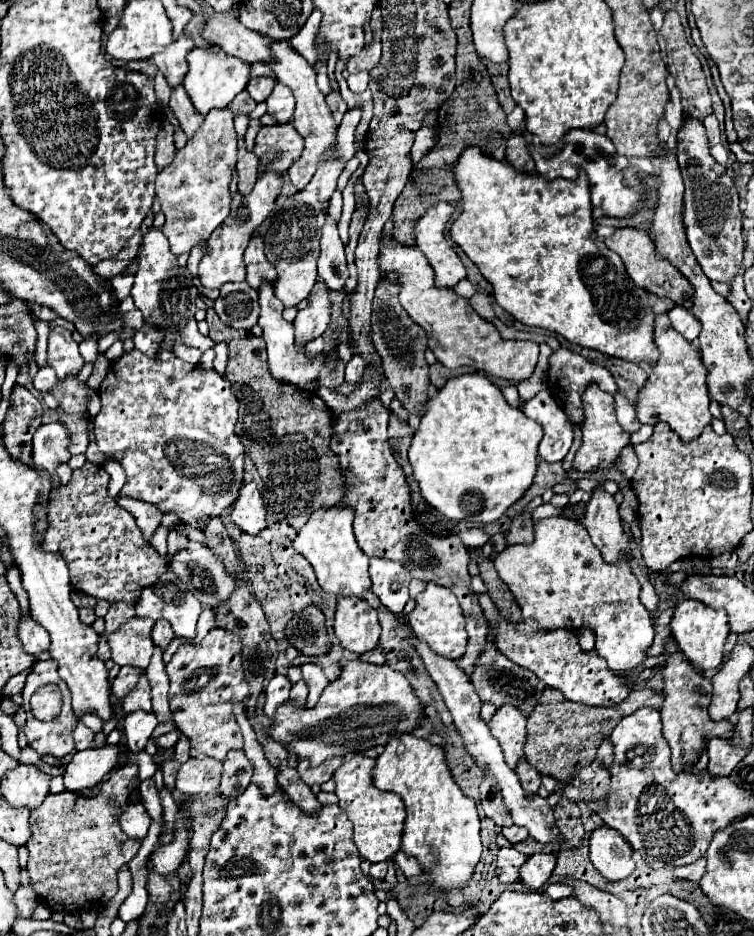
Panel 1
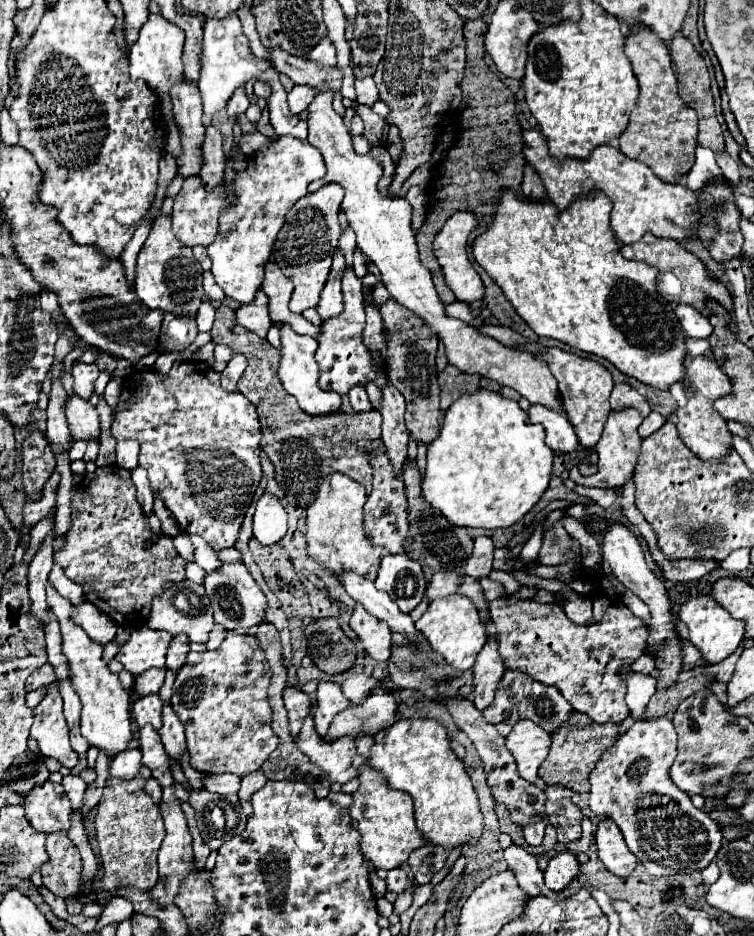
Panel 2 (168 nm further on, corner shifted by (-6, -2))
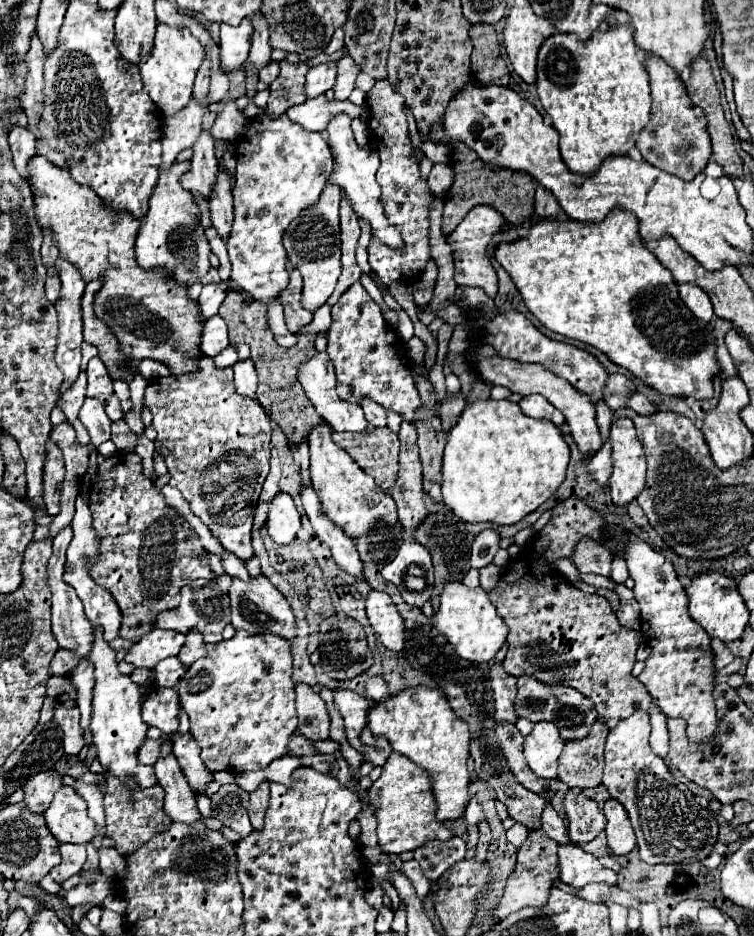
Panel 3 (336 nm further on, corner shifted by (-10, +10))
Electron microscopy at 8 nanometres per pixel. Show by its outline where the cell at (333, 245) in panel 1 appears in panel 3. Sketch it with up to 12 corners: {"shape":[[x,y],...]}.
{"shape":[[353,283],[331,307],[341,399],[367,395],[413,421],[405,343]]}

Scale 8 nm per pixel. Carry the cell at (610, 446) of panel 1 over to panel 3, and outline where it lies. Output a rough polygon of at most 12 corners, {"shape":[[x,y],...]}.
{"shape":[[629,417],[611,425],[611,499],[627,505],[645,483],[645,453]]}

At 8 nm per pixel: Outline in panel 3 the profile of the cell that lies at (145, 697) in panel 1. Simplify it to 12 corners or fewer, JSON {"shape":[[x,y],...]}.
{"shape":[[157,687],[143,701],[143,721],[171,735],[179,697]]}

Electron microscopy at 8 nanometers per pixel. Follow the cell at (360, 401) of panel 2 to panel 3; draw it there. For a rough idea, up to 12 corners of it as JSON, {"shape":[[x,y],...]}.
{"shape":[[361,399],[371,427],[387,425],[385,411],[373,399]]}

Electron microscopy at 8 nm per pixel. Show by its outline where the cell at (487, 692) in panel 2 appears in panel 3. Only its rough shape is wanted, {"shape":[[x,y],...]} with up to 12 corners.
{"shape":[[495,663],[489,671],[495,719],[517,721],[515,677]]}

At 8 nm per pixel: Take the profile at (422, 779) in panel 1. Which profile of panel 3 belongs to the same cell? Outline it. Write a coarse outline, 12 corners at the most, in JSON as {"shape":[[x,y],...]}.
{"shape":[[405,689],[367,725],[427,771],[441,823],[469,803],[469,731],[441,691]]}

